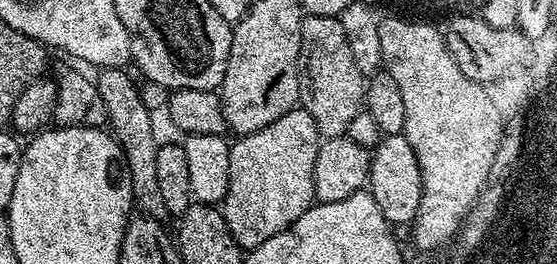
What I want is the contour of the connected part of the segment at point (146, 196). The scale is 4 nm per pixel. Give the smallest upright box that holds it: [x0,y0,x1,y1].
[96,68,167,218]

